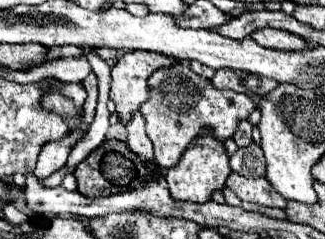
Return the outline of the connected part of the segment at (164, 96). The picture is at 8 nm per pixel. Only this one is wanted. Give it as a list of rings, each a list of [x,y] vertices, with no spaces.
[[[182,61],[154,71],[148,79],[148,85],[150,97],[140,105],[140,111],[146,119],[146,133],[154,143],[154,157],[160,167],[176,165],[188,143],[198,135],[200,127],[212,127],[214,135],[224,141],[234,135],[238,121],[246,119],[254,111],[250,97],[236,91],[216,89],[210,79],[196,75],[190,69],[190,63]]]

